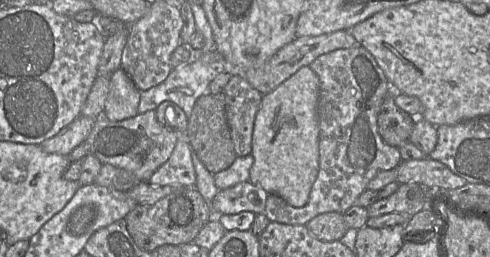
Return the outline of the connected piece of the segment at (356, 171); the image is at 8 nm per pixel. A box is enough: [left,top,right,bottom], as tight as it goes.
[264,44,402,225]

